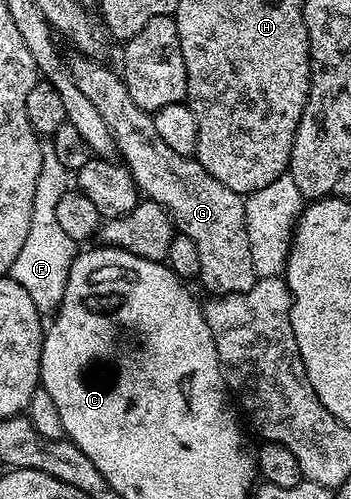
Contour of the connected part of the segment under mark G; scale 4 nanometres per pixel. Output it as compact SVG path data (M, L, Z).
M74 56L67 57L65 61L65 66L73 77L73 83L77 83L77 88L88 97L89 103L97 107L101 119L105 119L105 127L109 127L113 135L115 152L121 158L122 164L126 165L127 170L133 175L140 194L146 200L163 206L176 230L193 239L193 244L196 245L201 258L198 280L203 281L204 287L209 291L208 294L222 295L249 291L249 287L255 285L257 278L253 267L253 255L249 252L249 231L245 227L244 198L240 194L229 191L225 183L217 183L217 179L213 179L213 175L209 175L209 171L205 171L205 167L201 167L201 163L194 156L177 155L173 147L165 144L157 135L154 116L137 107L133 99L129 99L129 91L125 87L122 76L116 70L114 73L109 66L103 65L107 63L94 57Z

